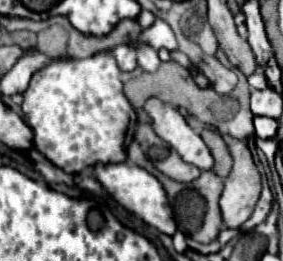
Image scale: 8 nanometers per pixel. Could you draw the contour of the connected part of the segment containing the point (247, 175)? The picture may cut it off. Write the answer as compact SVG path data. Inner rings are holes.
M225 135L223 141L229 147L233 167L229 177L225 179L225 189L219 207L221 207L223 225L239 229L251 217L255 203L259 201L261 177L245 141L233 139L229 135Z

